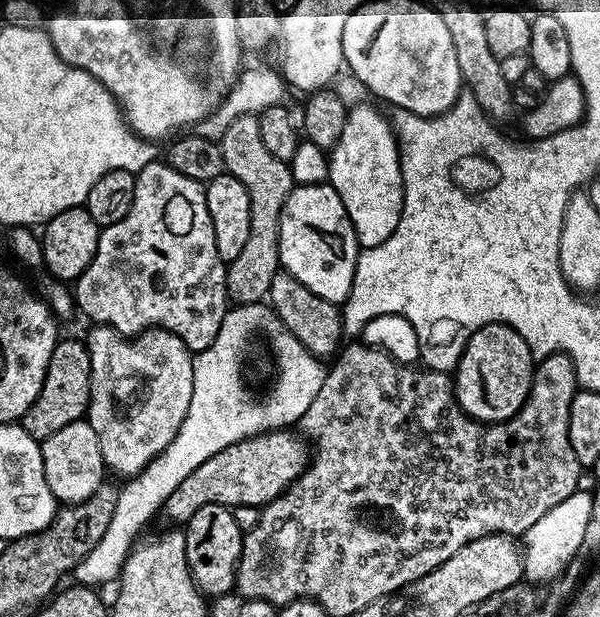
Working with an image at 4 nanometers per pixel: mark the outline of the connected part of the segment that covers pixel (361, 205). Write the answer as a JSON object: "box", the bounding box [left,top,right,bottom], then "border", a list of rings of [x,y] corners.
{"box":[329,101,403,248],"border":[[[367,101],[352,106],[347,113],[345,130],[341,132],[337,145],[331,148],[329,158],[330,185],[337,189],[337,197],[341,197],[345,213],[349,213],[349,221],[360,248],[381,245],[397,229],[403,208],[403,160],[399,157],[399,141],[395,137],[390,118],[386,114],[382,115],[377,108],[370,107]]]}

